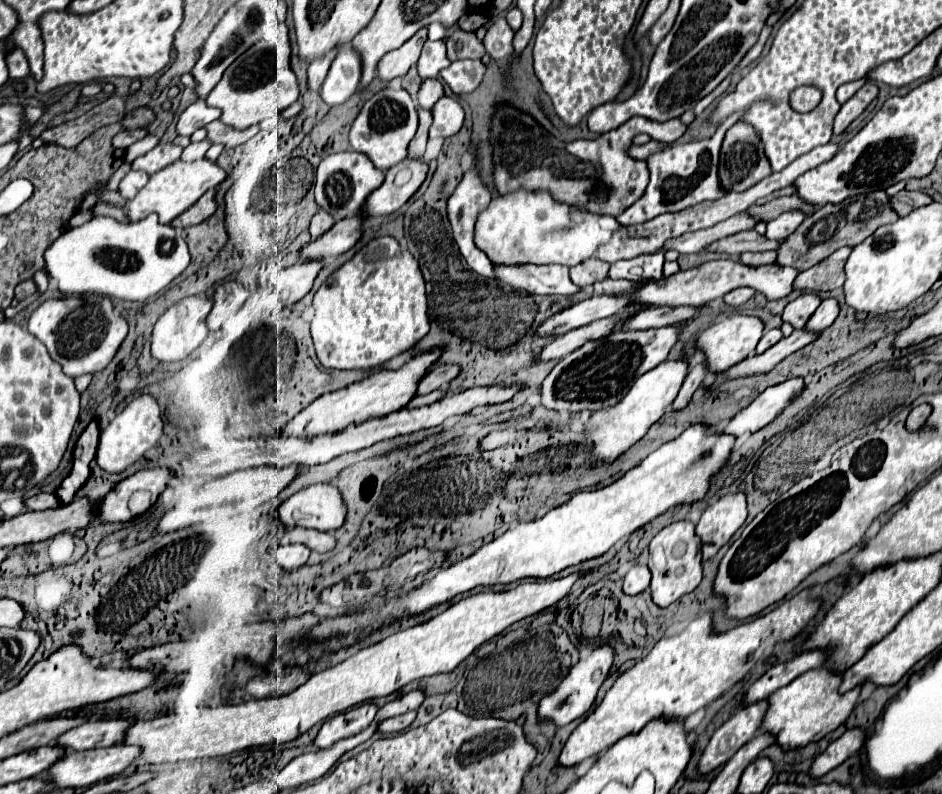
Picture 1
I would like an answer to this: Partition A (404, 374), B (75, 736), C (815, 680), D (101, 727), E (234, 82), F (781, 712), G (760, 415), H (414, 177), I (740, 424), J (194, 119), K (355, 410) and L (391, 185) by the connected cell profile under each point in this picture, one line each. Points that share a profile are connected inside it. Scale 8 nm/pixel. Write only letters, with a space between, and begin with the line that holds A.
A K
B D
C F
E
G I
H L
J

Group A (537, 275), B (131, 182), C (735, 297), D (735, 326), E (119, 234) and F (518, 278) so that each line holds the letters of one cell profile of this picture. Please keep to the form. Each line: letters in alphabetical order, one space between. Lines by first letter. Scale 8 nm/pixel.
A F
B
C
D
E

